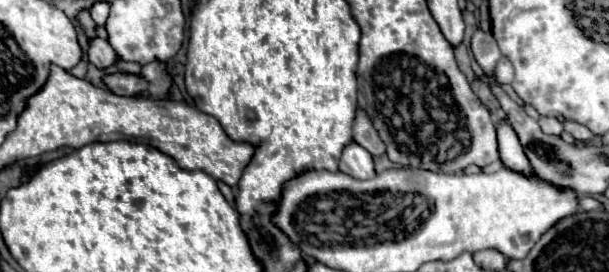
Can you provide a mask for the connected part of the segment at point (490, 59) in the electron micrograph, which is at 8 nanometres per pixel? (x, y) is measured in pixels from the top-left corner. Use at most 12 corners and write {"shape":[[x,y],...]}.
{"shape":[[485,31],[471,39],[471,51],[485,75],[491,77],[501,57],[497,41]]}

